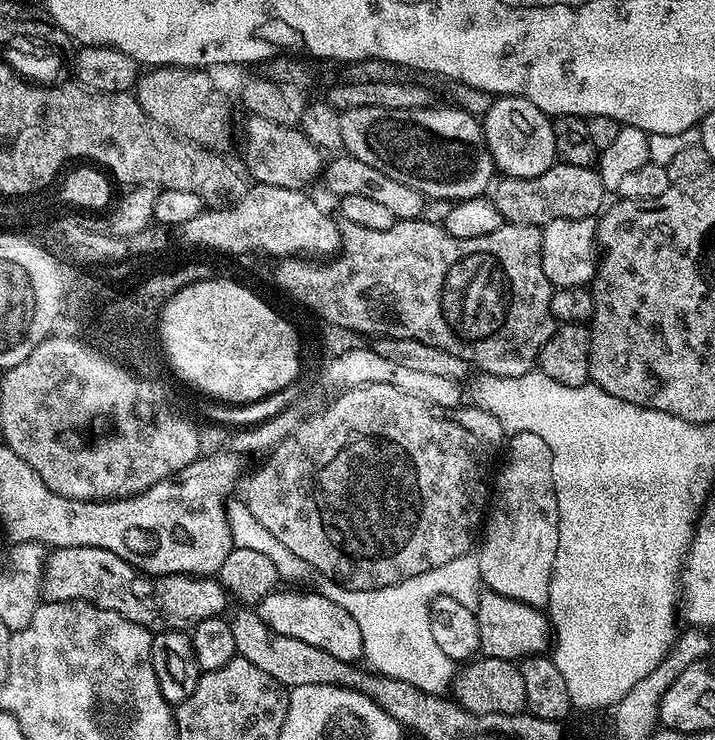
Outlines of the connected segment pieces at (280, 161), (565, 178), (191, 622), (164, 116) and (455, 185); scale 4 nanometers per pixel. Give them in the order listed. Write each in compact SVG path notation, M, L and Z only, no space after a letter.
M248 116L244 124L244 168L253 177L255 183L269 183L270 186L282 186L307 189L312 179L321 175L326 163L320 149L306 138L299 127L278 122L266 122L266 118Z
M557 162L550 170L546 170L546 174L538 174L538 178L504 176L497 179L491 189L490 199L494 206L498 206L498 214L502 214L507 223L540 228L562 218L577 220L587 216L595 217L605 207L604 195L606 189L596 168Z
M94 546L81 548L58 548L47 557L44 565L44 586L42 596L45 601L66 602L67 600L85 600L87 604L98 606L102 610L114 610L130 622L157 632L183 632L192 629L202 618L224 616L224 607L230 603L228 591L220 585L219 579L211 576L158 576L153 579L147 572L141 572L130 562Z
M156 66L139 77L134 89L136 101L154 118L173 132L202 144L205 148L219 149L224 140L224 127L228 124L228 100L216 89L213 73L208 70Z
M378 106L345 108L340 112L343 151L358 158L358 162L366 162L366 166L374 166L374 170L382 170L382 174L390 174L394 182L402 182L402 186L418 190L428 200L448 199L455 202L485 195L494 180L494 165L490 150L486 146L481 121L455 106L436 107L414 108L401 112Z

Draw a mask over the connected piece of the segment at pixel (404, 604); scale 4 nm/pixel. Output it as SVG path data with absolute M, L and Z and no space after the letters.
M475 555L459 556L454 558L454 562L446 562L446 566L426 570L426 574L418 574L414 578L406 578L394 586L382 586L378 590L345 588L331 578L324 578L319 582L319 592L338 602L338 606L342 606L342 610L346 610L346 614L350 614L350 618L358 622L358 630L362 630L363 659L371 671L410 682L410 686L418 686L418 690L426 690L435 696L451 689L454 661L438 647L438 642L434 642L434 634L430 634L428 607L436 596L452 596L467 609L476 610L484 587L481 582L481 567L478 566Z

